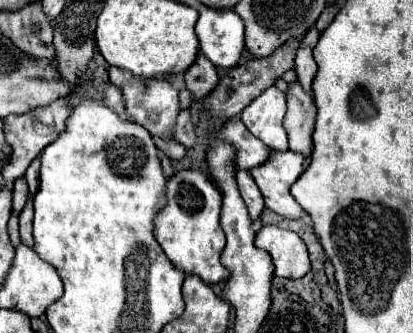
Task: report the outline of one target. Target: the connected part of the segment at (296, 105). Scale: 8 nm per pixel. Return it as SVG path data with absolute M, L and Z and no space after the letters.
M298 81L288 85L286 97L288 97L288 113L284 119L284 127L290 137L290 149L304 153L308 157L312 151L310 135L312 135L314 117L316 117L314 99L310 93L302 89Z

